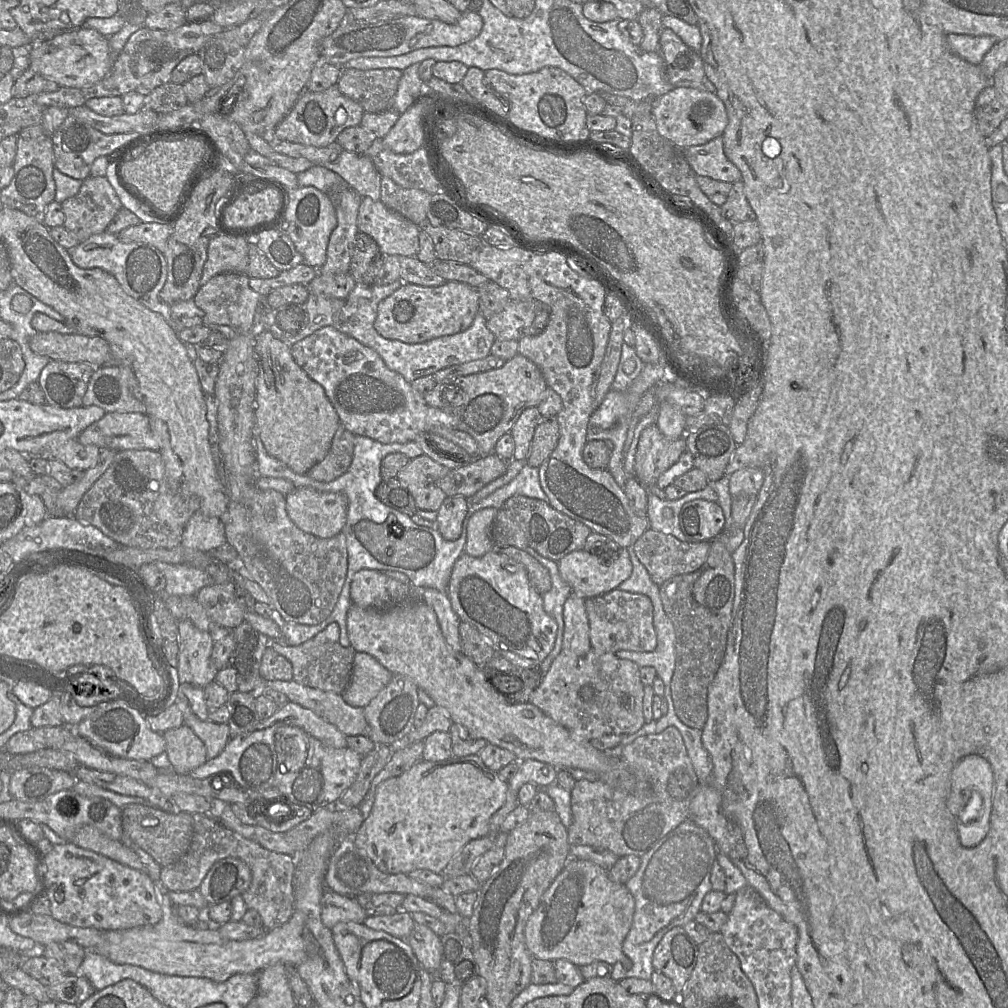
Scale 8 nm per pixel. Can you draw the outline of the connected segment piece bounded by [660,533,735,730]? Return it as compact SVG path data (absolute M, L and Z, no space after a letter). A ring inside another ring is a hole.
M725 533L711 541L705 563L695 572L675 575L660 586L660 598L664 611L675 629L675 668L671 680L671 694L675 713L680 721L695 729L702 730L708 714L708 688L719 670L727 645L728 632L731 626L733 602L735 597L735 566L725 546Z

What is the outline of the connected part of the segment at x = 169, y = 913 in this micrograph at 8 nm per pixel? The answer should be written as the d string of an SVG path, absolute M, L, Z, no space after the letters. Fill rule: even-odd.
M161 880L154 881L154 888L163 911L161 921L153 926L107 930L94 948L98 954L117 964L140 966L165 975L203 977L215 982L224 982L235 974L259 973L276 963L297 968L306 960L304 914L297 909L294 909L291 918L280 927L255 938L235 941L222 937L216 926L185 924L178 917L169 891Z

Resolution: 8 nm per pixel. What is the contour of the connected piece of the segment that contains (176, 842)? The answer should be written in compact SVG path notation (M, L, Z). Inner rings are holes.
M129 804L121 811L123 833L148 853L161 867L179 861L189 850L193 837L193 814L166 812L142 804Z

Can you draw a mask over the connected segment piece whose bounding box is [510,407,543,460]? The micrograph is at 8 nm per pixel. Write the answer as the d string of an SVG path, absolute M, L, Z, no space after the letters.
M529 407L522 411L510 431L515 442L514 459L527 459L535 429L542 418L537 407Z

